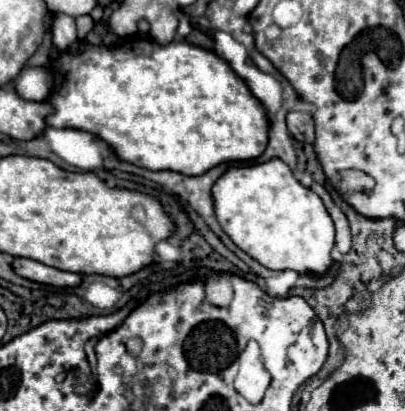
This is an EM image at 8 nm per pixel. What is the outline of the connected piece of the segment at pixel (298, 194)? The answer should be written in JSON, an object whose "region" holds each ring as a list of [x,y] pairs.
{"region":[[[271,159],[249,167],[231,167],[213,185],[213,199],[215,215],[223,231],[263,267],[323,277],[333,265],[333,219],[323,201],[311,189],[303,187],[283,161]]]}

